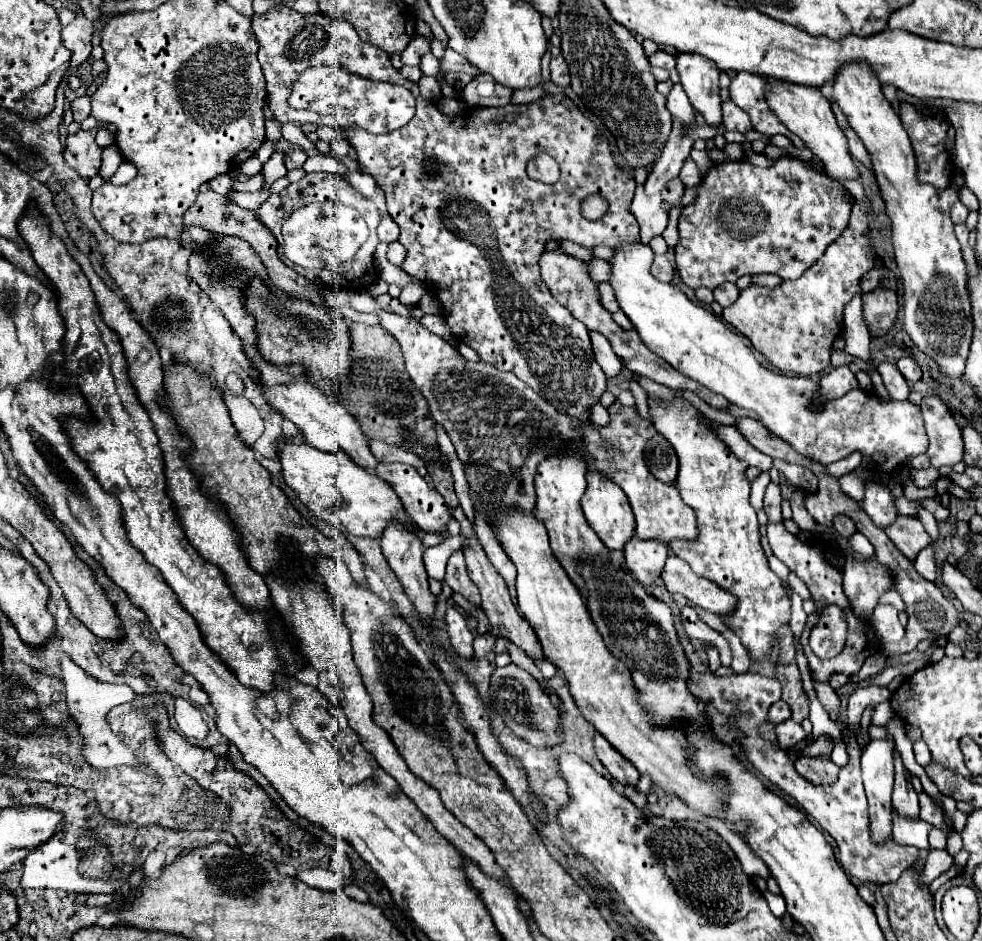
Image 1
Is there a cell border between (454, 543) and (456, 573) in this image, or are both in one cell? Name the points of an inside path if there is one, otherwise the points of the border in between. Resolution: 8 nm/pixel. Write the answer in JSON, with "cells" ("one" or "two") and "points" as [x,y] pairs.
{"cells":"two","points":[[444,582],[448,560],[451,558],[451,555],[454,552],[461,551]]}

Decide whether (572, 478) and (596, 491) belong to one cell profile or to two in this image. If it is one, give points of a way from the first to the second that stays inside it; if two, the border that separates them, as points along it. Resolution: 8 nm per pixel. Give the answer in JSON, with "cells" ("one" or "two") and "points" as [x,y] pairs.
{"cells":"two","points":[[588,472],[585,477],[586,491],[580,504],[588,526],[595,531],[600,542],[610,552]]}

